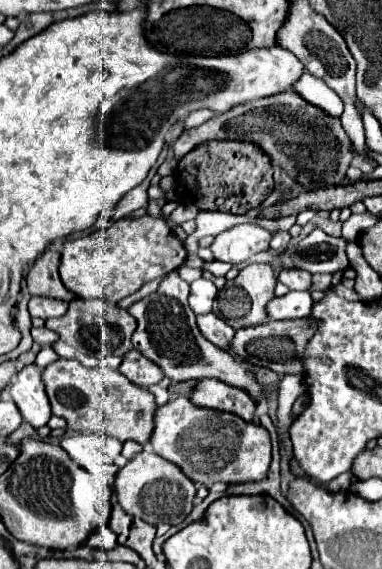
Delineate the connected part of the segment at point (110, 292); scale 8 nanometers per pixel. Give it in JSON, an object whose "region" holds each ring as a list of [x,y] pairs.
{"region":[[[179,204],[169,220],[153,218],[149,214],[143,218],[121,218],[105,230],[83,238],[65,240],[59,266],[65,288],[69,288],[79,298],[101,298],[117,304],[125,296],[137,292],[143,284],[169,274],[185,262],[187,252],[177,240],[169,222],[183,224],[185,220],[195,218],[197,212],[199,210],[191,204]]]}

